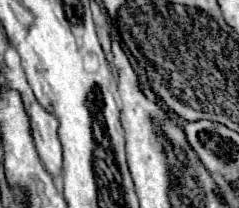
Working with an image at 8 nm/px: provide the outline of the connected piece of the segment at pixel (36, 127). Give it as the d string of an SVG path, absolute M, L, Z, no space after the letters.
M38 102L28 106L28 114L30 114L32 136L34 136L40 160L44 162L46 170L52 176L58 176L62 172L62 146L58 142L58 120L46 110L42 110Z

